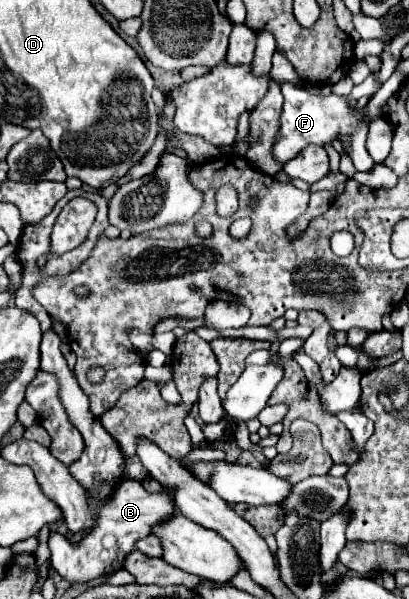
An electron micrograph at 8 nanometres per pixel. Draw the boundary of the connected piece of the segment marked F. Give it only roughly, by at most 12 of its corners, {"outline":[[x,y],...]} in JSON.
{"outline":[[280,83],[284,111],[272,155],[280,165],[308,145],[342,147],[372,171],[368,123],[346,97]]}

